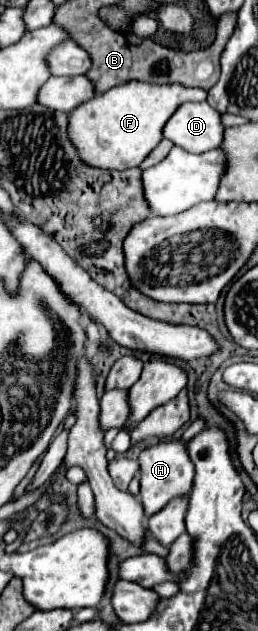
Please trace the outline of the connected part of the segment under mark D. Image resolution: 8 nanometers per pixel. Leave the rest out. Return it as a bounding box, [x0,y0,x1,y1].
[164,102,222,154]

